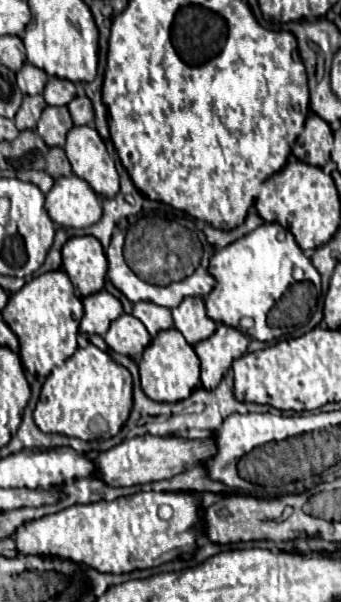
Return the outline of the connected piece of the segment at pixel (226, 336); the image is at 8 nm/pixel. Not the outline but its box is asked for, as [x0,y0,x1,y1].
[195,324,249,390]

